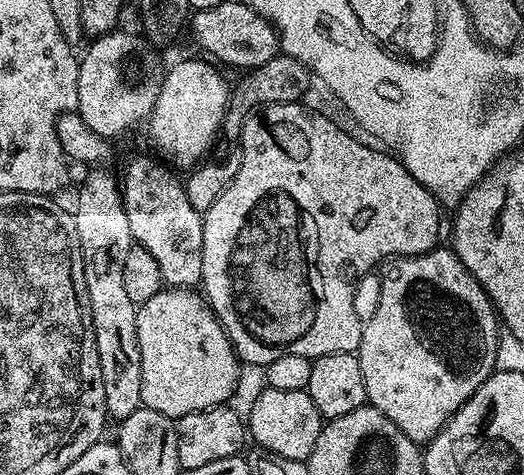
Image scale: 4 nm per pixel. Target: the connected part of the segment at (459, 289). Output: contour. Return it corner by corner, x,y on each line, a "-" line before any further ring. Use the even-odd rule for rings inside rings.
443,248
401,257
386,266
388,269
379,281
375,310
371,318
363,321
363,334
357,350
368,402
397,423
397,427
416,443
430,442
438,435
444,423
475,394
477,387
496,372
495,355
501,325
495,306
458,255
450,248

